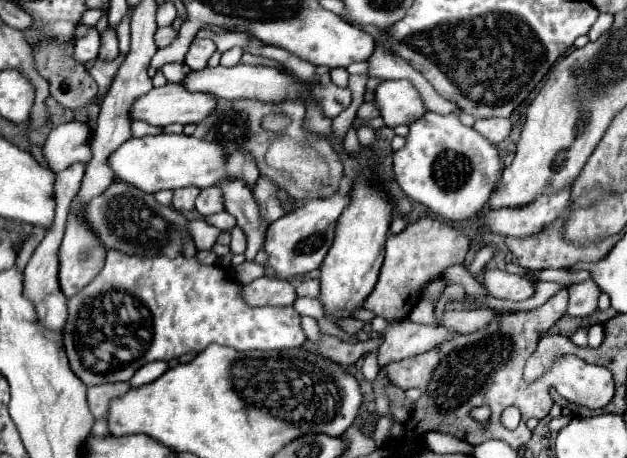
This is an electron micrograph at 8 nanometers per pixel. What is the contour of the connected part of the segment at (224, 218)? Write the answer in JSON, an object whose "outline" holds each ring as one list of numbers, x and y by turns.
{"outline":[[225,210,204,219,207,222,211,222,211,225,219,228,221,231,228,231,236,226,235,218]]}

